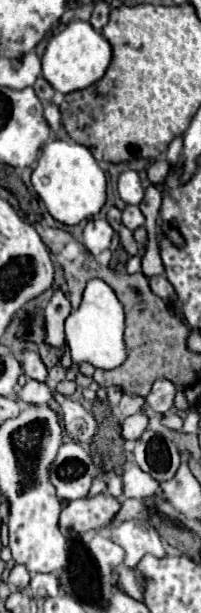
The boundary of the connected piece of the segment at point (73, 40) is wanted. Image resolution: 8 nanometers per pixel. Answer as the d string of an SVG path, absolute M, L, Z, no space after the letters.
M74 20L48 40L46 52L42 56L42 76L56 92L70 94L98 82L106 72L110 58L112 58L112 48L108 40L100 32L96 32L90 26L90 22Z

